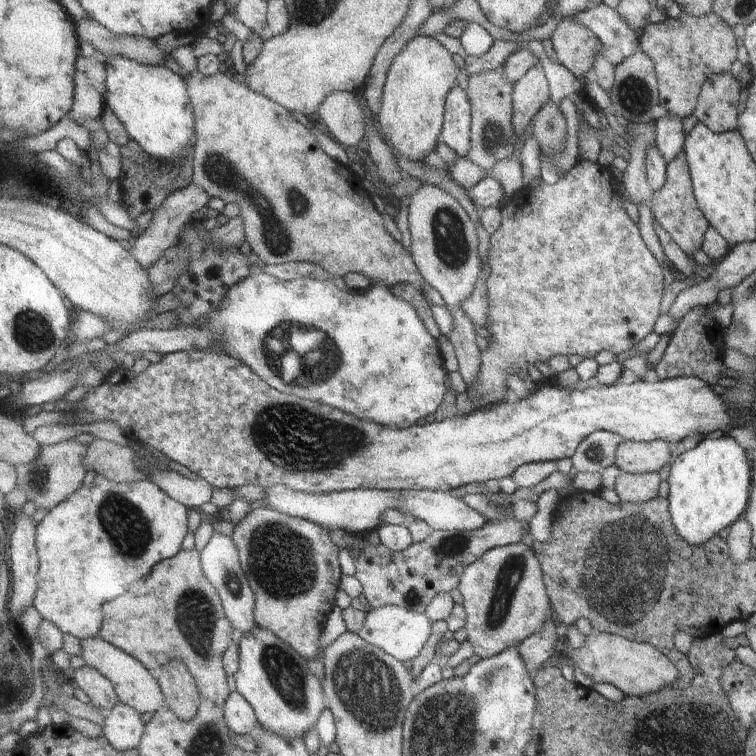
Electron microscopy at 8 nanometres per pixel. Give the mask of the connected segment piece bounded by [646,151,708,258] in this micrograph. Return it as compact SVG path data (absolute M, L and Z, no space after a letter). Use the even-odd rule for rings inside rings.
M679 151L673 160L666 163L665 182L658 191L651 193L646 206L649 207L650 214L657 224L668 232L671 240L679 246L679 250L691 258L692 253L700 248L702 236L708 224L701 211L696 207L683 151Z

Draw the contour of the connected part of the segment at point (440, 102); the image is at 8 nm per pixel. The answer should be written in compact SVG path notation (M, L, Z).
M431 36L413 37L395 57L384 88L381 110L378 112L380 132L390 144L394 155L399 151L403 156L415 162L426 160L442 140L446 120L446 102L451 90L456 87L459 68L453 60L453 54Z

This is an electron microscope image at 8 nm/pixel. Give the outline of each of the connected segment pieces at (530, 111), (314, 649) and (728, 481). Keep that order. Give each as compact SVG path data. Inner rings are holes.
M537 62L514 86L512 130L515 137L525 137L525 130L529 130L529 124L534 116L550 100L549 82L547 82L543 65Z
M267 506L248 512L236 525L233 533L238 545L242 567L245 569L251 588L256 596L256 624L290 644L302 657L324 660L321 649L321 634L335 608L335 594L340 588L342 573L339 566L340 546L333 540L330 532L310 520L300 519Z
M728 435L707 436L691 450L671 458L666 482L672 527L683 542L698 547L742 516L751 489L751 462Z

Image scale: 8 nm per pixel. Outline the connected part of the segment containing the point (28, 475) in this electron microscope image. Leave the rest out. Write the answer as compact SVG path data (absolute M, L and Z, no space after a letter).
M63 441L58 445L42 445L40 452L26 470L22 464L16 465L18 486L31 500L36 508L44 508L48 512L57 508L73 496L89 479L89 472L84 465L87 446L75 441Z

